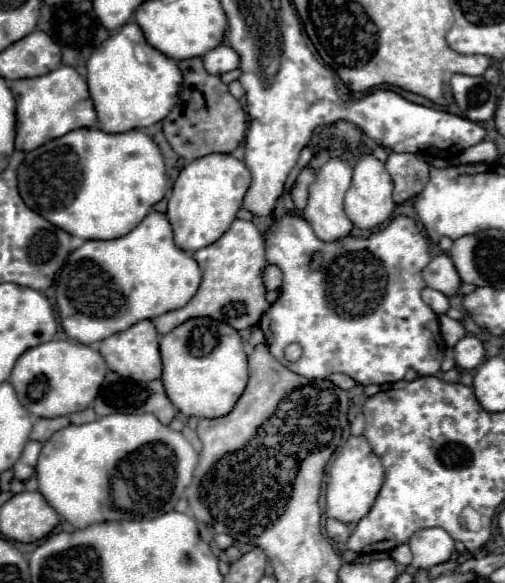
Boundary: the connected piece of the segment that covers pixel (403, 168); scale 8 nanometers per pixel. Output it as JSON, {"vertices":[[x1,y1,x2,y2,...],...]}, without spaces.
{"vertices":[[392,152,386,160,386,170,394,180,394,200,396,204,414,198,422,192,430,178,432,168,444,168,448,166,442,158,432,160,432,164,418,160,414,154,396,154]]}

